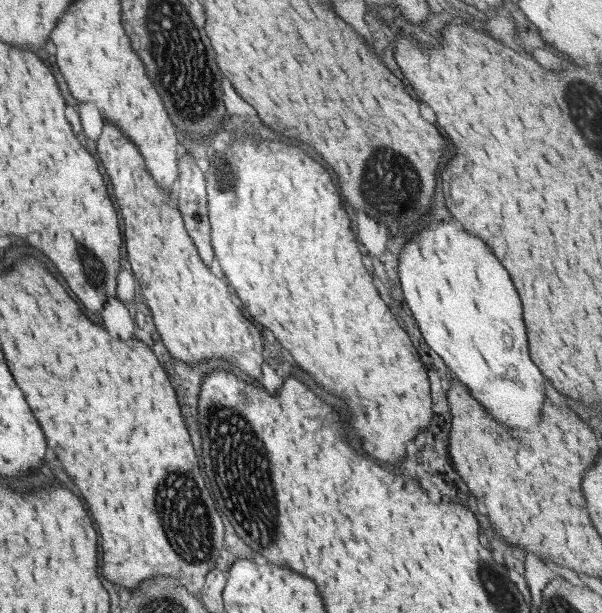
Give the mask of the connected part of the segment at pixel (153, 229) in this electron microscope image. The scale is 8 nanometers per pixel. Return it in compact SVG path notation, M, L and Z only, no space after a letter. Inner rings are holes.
M105 123L103 133L97 143L97 153L101 159L101 165L105 167L105 173L111 181L111 191L117 199L121 211L122 232L125 235L125 243L129 263L136 282L138 291L145 296L145 305L151 310L154 326L159 332L165 350L173 359L183 363L201 363L208 359L223 359L227 365L235 369L243 369L245 375L253 379L261 379L262 365L265 363L263 355L263 341L255 321L250 319L237 302L234 290L225 279L219 280L199 257L197 248L193 244L190 235L185 231L181 213L177 209L176 188L165 191L150 176L144 159L141 157L135 144L111 123Z

